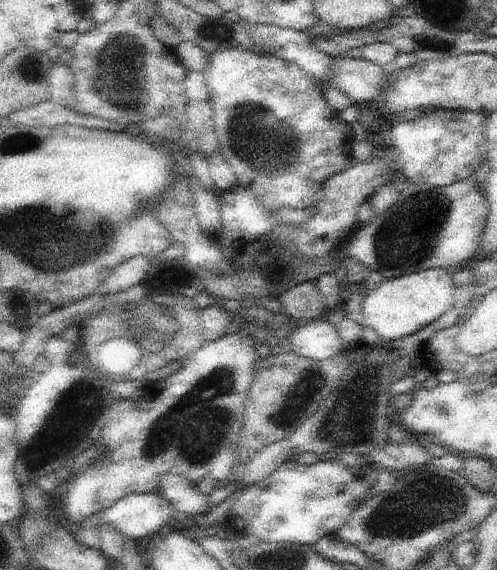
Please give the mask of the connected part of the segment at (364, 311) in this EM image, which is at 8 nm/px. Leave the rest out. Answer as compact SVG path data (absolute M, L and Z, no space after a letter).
M443 268L386 278L378 288L357 300L357 318L364 326L373 328L383 339L393 341L426 328L443 314L450 312L450 308L454 306L455 292L453 275Z

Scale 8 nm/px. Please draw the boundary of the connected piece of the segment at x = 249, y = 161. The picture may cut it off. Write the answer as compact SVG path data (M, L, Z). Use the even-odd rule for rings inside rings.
M241 46L238 48L225 48L224 50L216 50L210 53L210 65L207 67L203 74L206 78L206 86L210 88L210 102L214 106L214 124L216 124L216 136L218 144L220 144L220 152L222 158L230 164L236 175L237 185L250 188L258 200L262 200L262 204L268 210L274 208L277 211L282 206L290 206L290 208L306 208L306 206L313 205L314 198L318 198L318 190L322 192L324 188L320 188L330 176L338 174L338 172L346 172L347 168L353 165L352 146L355 142L352 135L351 124L346 123L343 119L339 118L339 111L331 107L326 100L325 94L318 88L318 84L312 80L312 75L304 72L301 66L295 62L288 62L282 58L274 56L273 54L262 54L256 50L244 50Z

